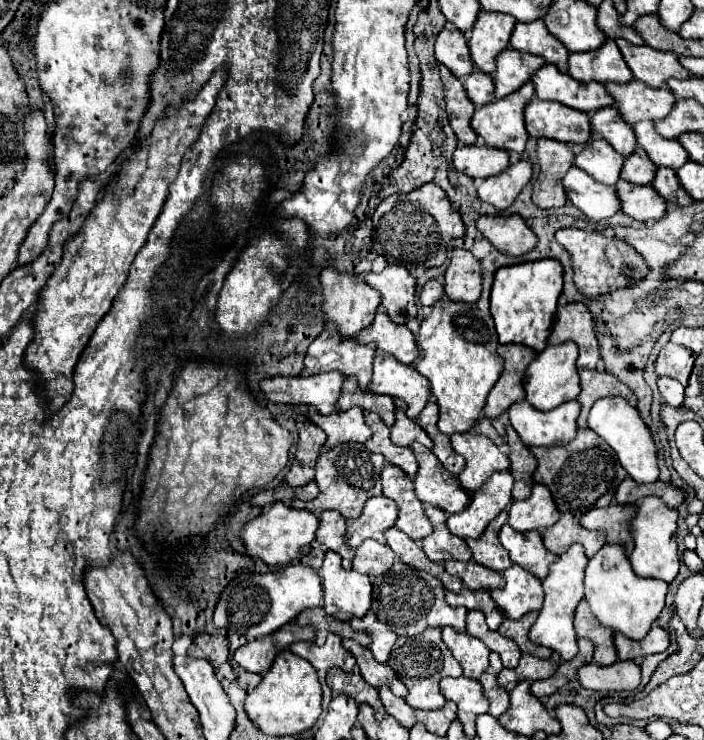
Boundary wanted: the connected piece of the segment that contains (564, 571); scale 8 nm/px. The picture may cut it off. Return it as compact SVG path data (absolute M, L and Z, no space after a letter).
M571 544L567 552L559 556L557 562L551 564L549 576L543 580L545 590L545 602L539 610L539 618L529 630L529 640L535 644L541 644L545 648L551 648L561 654L563 660L571 660L577 654L577 636L573 630L573 614L577 604L583 600L583 572L587 566L587 558L583 554L581 544Z

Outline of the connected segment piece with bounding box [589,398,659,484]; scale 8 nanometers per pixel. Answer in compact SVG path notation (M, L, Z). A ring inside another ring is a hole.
M623 398L597 400L589 412L589 428L595 430L615 450L621 466L627 470L627 474L635 482L649 484L659 478L657 450L655 450L651 432L645 426L645 422L639 418L639 412L635 408L631 408Z

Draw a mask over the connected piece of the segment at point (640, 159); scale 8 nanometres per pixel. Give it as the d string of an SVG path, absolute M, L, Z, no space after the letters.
M637 146L637 152L625 158L621 178L631 184L649 184L655 176L655 170L657 168L651 164L651 160L647 160L647 152Z

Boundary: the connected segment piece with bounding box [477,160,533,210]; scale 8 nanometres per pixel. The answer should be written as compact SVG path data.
M519 160L519 162L511 164L505 172L485 178L477 186L477 194L483 202L495 206L497 210L505 210L513 204L513 200L517 198L521 188L529 182L531 174L533 174L531 162Z

